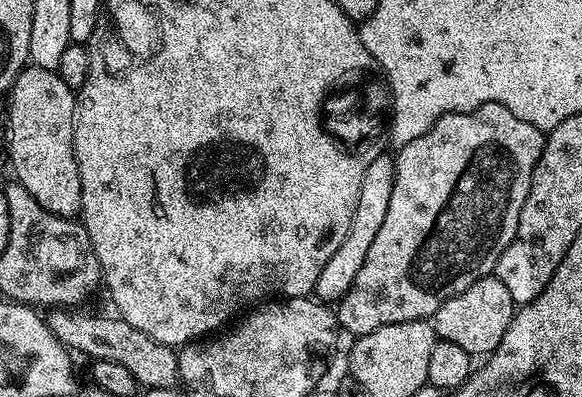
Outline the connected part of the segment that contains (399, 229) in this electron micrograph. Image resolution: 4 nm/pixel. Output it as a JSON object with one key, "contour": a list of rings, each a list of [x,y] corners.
{"contour":[[[487,102],[477,110],[467,110],[464,114],[444,114],[418,140],[410,140],[410,144],[399,147],[396,159],[396,175],[394,176],[394,193],[390,195],[390,209],[386,211],[386,221],[374,236],[374,244],[370,244],[370,252],[366,252],[366,261],[358,276],[354,276],[354,284],[350,286],[344,297],[335,307],[334,313],[339,329],[351,336],[369,334],[386,324],[399,322],[418,322],[431,319],[436,309],[450,296],[470,288],[479,278],[489,277],[495,271],[502,252],[514,240],[518,228],[518,216],[522,212],[522,204],[526,204],[526,196],[532,187],[532,173],[538,164],[538,156],[544,147],[545,131],[534,128],[534,124],[526,124],[526,120],[518,120],[510,108],[497,102]]]}

